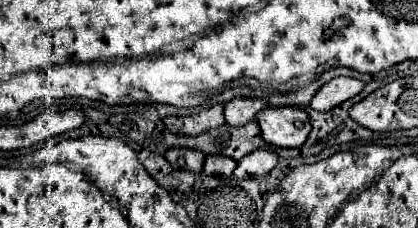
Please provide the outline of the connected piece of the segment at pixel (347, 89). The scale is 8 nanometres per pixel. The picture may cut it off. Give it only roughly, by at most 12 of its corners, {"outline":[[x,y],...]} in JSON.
{"outline":[[332,78],[310,100],[310,108],[328,112],[364,88],[362,80]]}

